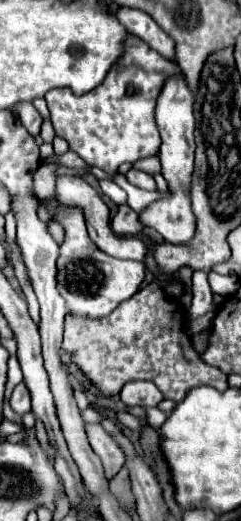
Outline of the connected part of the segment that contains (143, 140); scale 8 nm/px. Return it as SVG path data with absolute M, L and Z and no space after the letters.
M129 37L121 61L113 65L105 81L85 95L75 95L69 89L51 89L45 93L47 107L57 137L69 143L87 165L95 165L105 173L115 173L125 161L135 163L139 159L159 153L161 137L155 125L155 101L161 87L181 69L177 63L157 55L139 37Z

